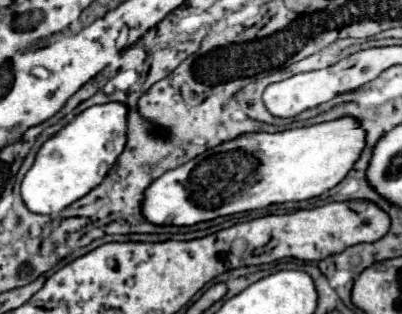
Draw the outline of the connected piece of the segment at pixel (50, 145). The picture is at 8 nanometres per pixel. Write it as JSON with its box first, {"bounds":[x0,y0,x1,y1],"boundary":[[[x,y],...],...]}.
{"bounds":[22,101,128,215],"boundary":[[[112,101],[82,111],[72,123],[62,127],[52,139],[48,139],[40,147],[34,165],[22,179],[22,199],[26,207],[32,213],[46,215],[46,211],[52,211],[52,205],[62,205],[56,207],[56,213],[60,213],[66,205],[88,195],[94,187],[102,183],[108,169],[124,151],[126,131],[128,107],[124,103]]]}

